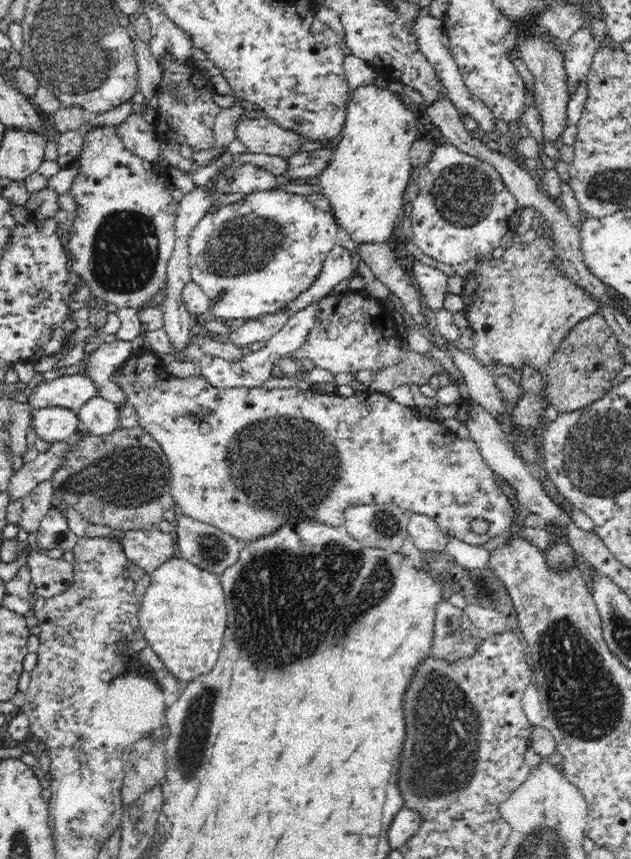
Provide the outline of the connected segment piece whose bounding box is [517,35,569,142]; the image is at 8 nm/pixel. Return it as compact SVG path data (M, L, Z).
M522 37L517 44L519 48L519 55L523 59L532 76L536 81L534 82L534 102L536 102L537 109L542 115L543 122L543 138L550 142L561 140L562 130L566 124L566 108L568 98L568 81L562 58L562 50L558 51L550 37Z

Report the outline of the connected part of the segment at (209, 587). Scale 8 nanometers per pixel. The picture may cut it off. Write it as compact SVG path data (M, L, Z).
M172 557L151 572L150 584L140 598L138 620L148 646L178 680L188 682L208 674L218 660L226 630L226 598L218 576L189 560Z

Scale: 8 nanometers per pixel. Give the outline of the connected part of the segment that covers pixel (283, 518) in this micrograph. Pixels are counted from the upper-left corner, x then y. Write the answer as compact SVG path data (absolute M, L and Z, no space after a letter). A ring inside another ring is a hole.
M135 348L130 350L130 356L118 366L118 370L113 374L113 380L122 391L124 391L124 402L116 404L121 410L122 406L130 405L135 408L138 416L137 427L142 428L150 434L156 443L162 448L167 456L169 467L171 468L171 495L175 500L177 512L192 517L206 524L210 524L227 532L230 536L241 542L256 540L260 536L266 536L270 532L280 528L286 522L298 522L298 518L310 518L314 522L323 522L330 526L342 526L344 523L344 513L350 506L360 505L385 505L391 504L402 507L405 510L416 514L429 516L439 526L443 533L449 537L467 542L473 546L481 546L494 536L508 533L508 528L514 522L514 509L497 486L497 476L495 472L484 462L483 456L479 452L478 446L470 440L460 440L457 434L452 434L441 423L431 419L419 417L416 412L387 395L378 391L359 391L350 397L342 397L339 394L328 395L325 392L315 390L301 390L299 387L264 389L263 387L232 387L216 388L199 374L188 377L176 377L168 372L158 354L152 349ZM475 518L484 518L488 522L488 534L476 534L472 532L470 524Z

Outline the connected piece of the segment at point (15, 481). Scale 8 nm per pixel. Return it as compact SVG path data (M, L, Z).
M69 440L52 443L48 452L42 452L36 459L23 462L21 468L14 470L10 478L6 489L8 502L22 500L40 482L51 479L54 470L64 462L68 450Z

